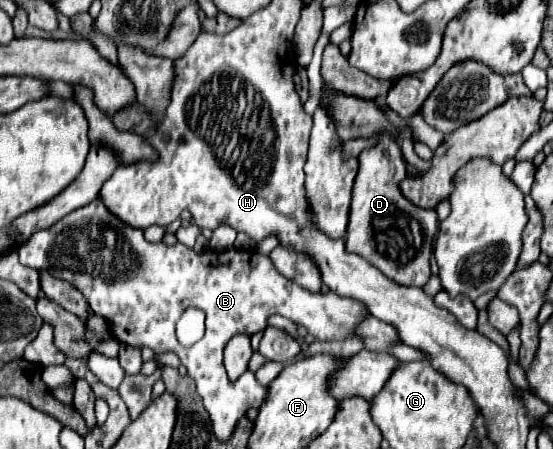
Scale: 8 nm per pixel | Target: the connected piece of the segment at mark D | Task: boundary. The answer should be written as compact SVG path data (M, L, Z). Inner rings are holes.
M388 135L376 139L378 143L372 149L366 149L358 159L360 169L352 191L346 251L364 257L394 283L424 287L430 279L430 247L438 229L438 215L436 211L416 207L402 195L400 183L406 178L402 149Z

